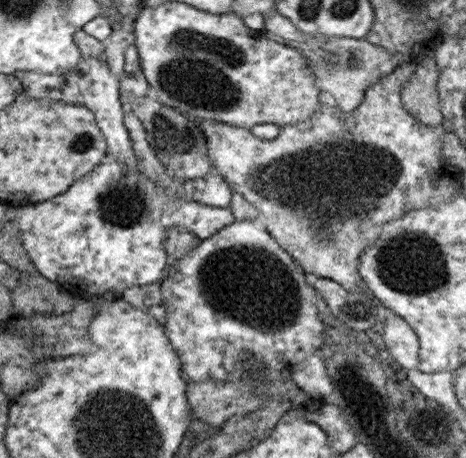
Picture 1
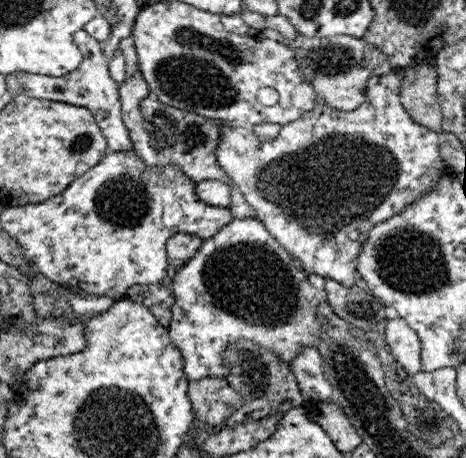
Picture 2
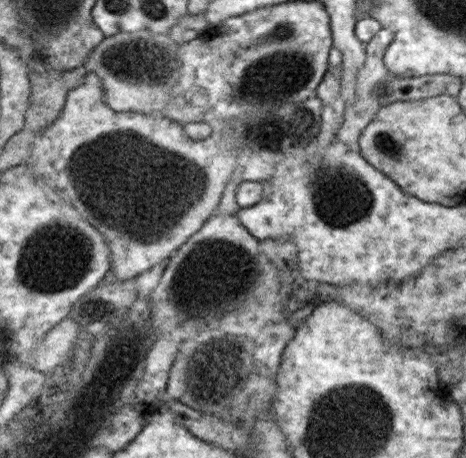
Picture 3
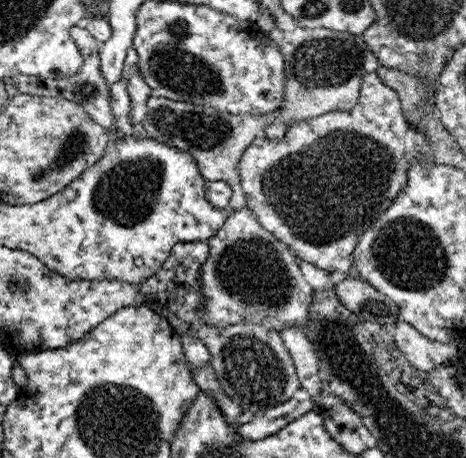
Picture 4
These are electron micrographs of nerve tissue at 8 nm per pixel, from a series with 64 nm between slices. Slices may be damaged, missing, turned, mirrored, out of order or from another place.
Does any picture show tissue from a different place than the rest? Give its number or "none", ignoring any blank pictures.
none

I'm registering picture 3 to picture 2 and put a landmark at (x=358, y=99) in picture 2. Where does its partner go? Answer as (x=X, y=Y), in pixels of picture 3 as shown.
(x=107, y=99)

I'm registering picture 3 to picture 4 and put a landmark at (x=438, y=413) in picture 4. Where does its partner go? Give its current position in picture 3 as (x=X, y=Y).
(x=27, y=413)

